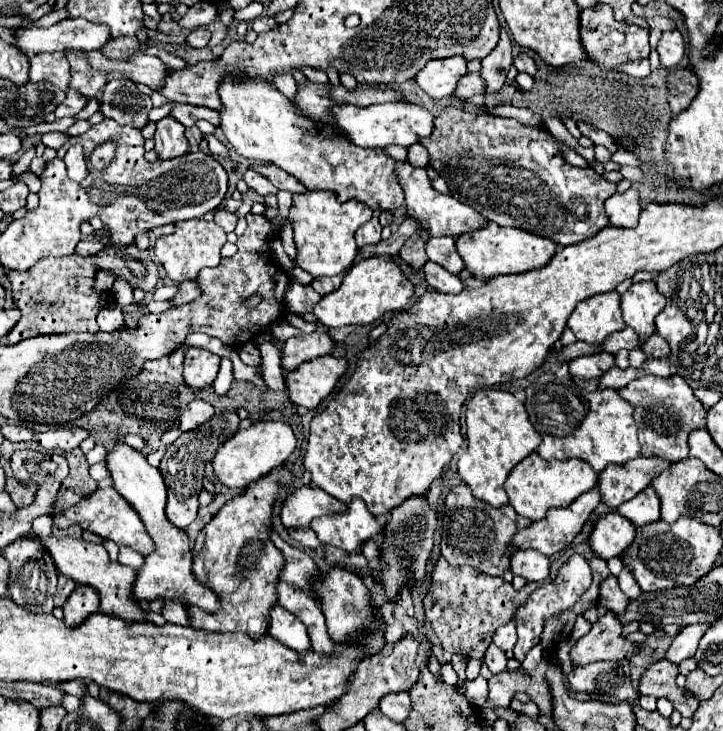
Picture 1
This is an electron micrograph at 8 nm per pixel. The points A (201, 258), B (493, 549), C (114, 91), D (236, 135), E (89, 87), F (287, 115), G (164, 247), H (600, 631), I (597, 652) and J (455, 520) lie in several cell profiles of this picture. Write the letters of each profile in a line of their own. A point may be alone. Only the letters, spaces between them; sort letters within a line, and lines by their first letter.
A G
B J
C
D F
E
H I

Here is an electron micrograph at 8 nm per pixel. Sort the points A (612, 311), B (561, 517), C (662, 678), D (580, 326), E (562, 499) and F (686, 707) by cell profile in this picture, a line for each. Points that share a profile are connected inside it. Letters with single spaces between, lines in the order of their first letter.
A D
B
C F
E

